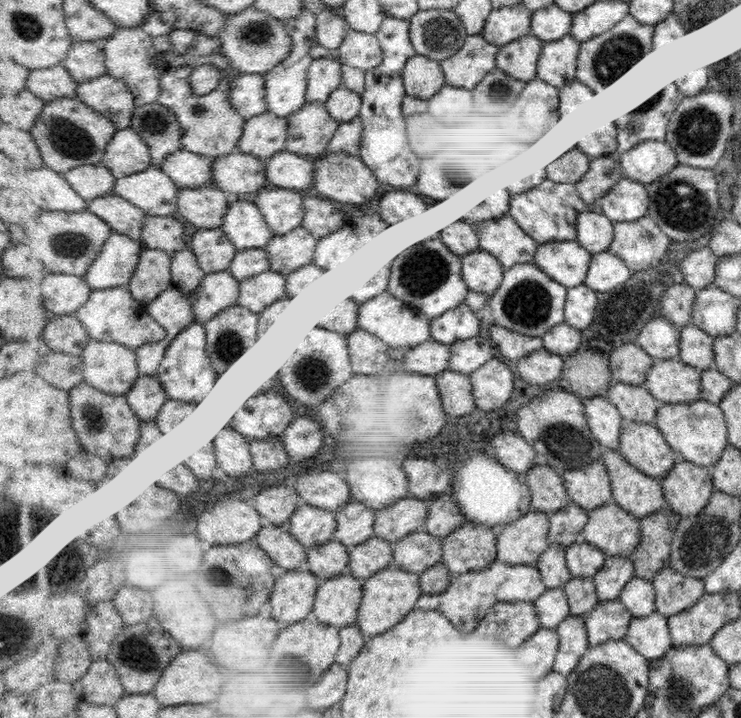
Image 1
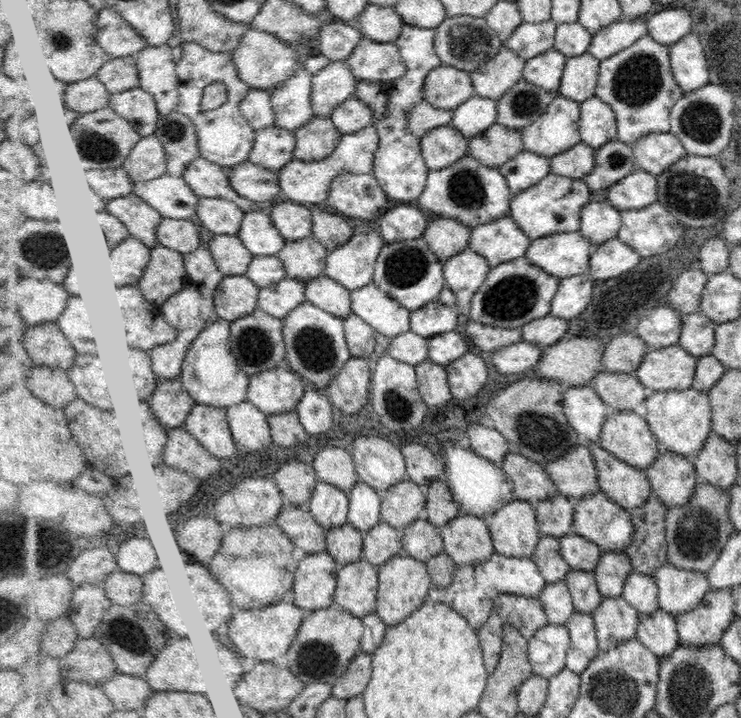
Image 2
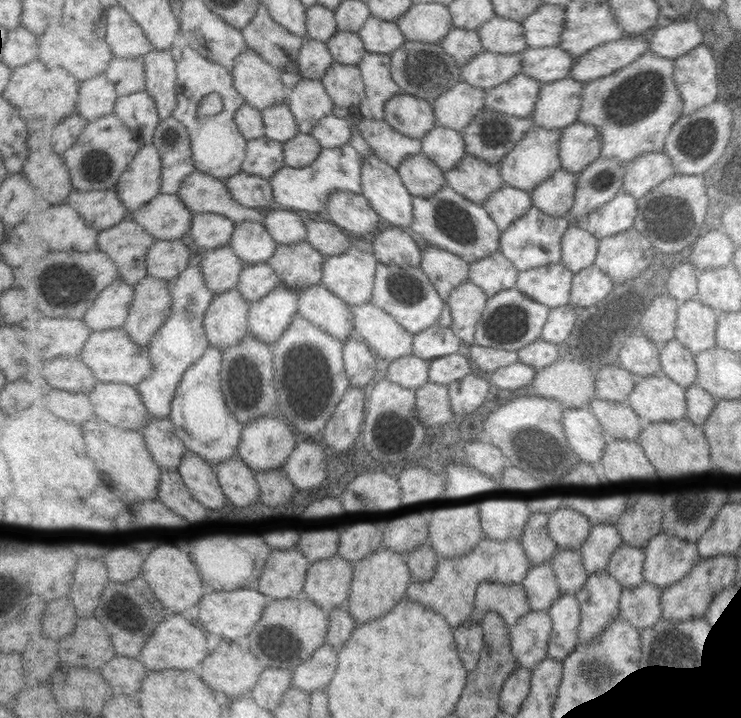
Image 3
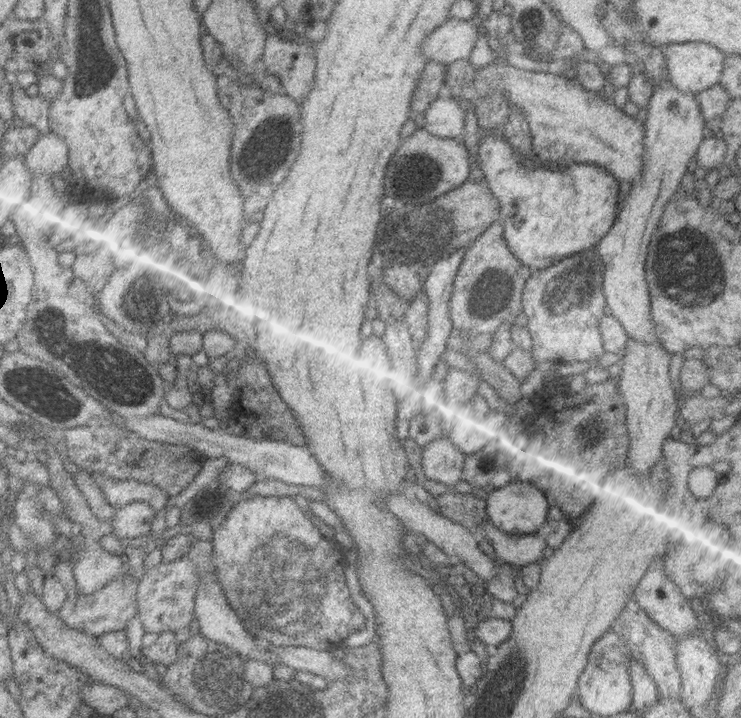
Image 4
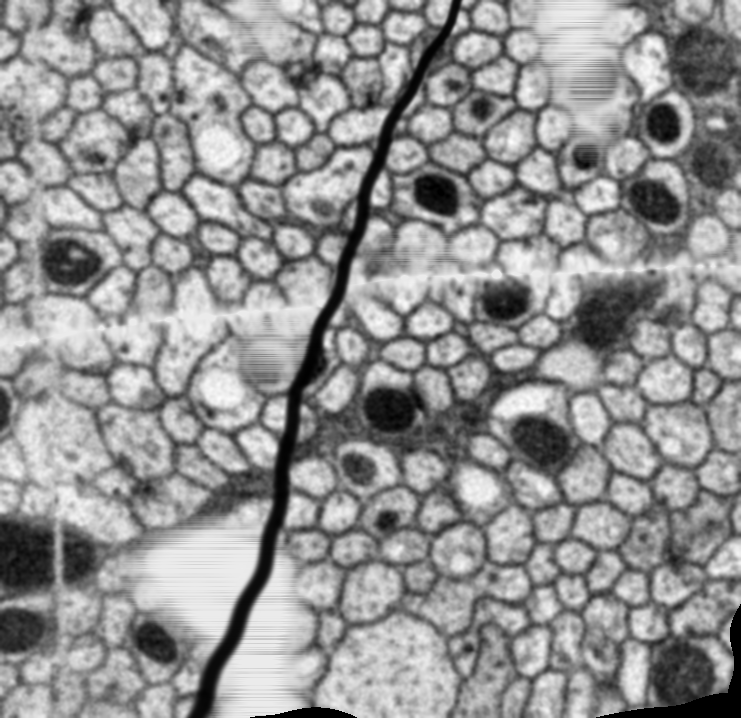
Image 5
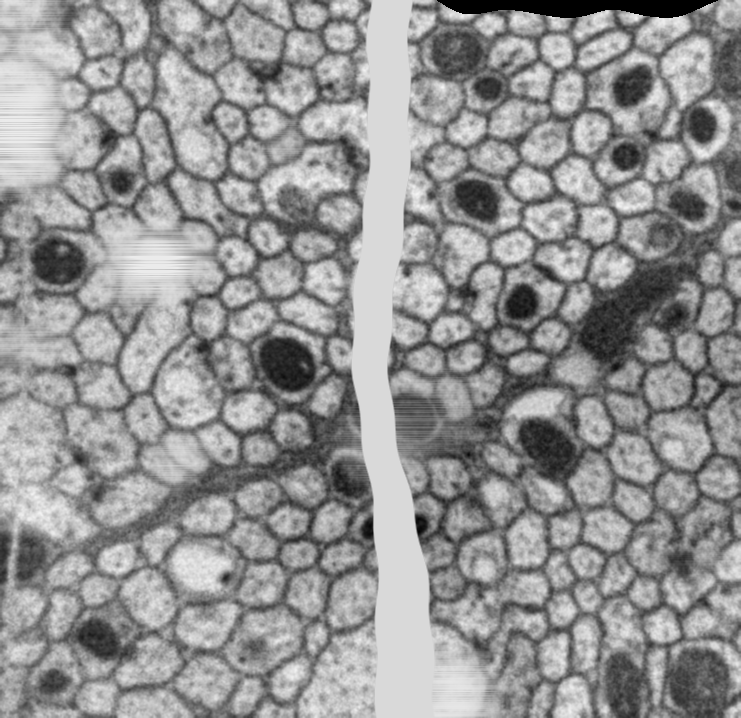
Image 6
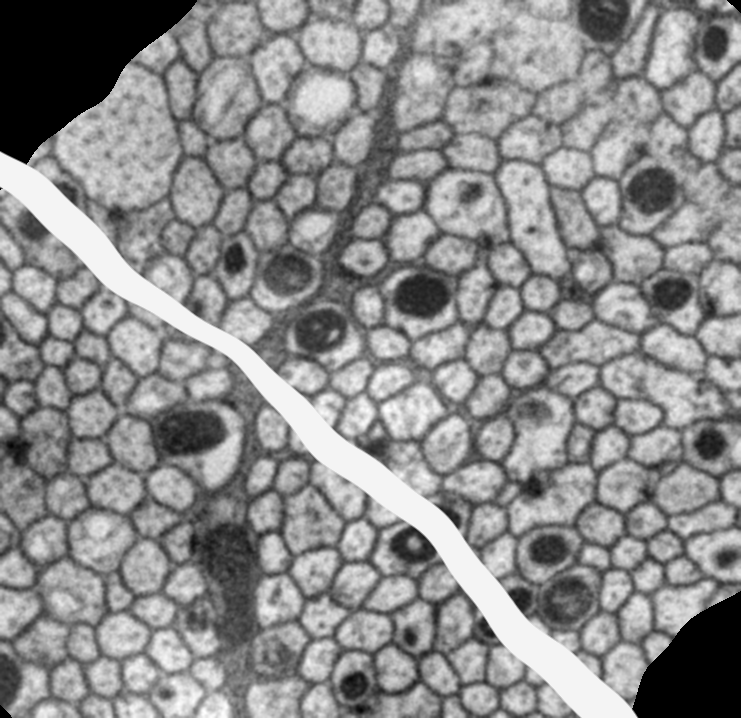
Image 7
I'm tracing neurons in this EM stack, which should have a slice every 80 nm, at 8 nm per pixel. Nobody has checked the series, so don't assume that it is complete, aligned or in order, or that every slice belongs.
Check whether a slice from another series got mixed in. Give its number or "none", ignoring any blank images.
4

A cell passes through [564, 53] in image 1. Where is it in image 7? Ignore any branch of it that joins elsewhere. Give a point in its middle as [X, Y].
[434, 670]

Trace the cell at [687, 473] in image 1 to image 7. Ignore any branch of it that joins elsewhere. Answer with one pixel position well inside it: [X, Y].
[64, 496]

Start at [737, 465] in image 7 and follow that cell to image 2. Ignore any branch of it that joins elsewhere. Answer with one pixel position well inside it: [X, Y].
[197, 23]

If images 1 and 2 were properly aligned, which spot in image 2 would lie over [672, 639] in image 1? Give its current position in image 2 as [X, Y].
[681, 636]

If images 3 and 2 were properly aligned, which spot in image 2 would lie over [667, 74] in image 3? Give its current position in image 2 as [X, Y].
[659, 59]

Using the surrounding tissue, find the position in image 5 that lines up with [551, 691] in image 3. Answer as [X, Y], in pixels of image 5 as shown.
[554, 699]

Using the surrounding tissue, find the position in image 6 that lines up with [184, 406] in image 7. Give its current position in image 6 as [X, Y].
[531, 467]

